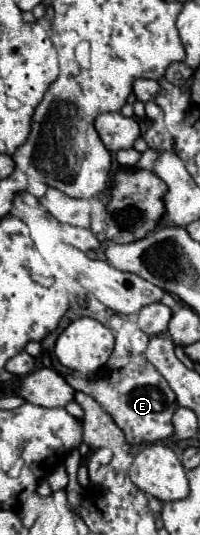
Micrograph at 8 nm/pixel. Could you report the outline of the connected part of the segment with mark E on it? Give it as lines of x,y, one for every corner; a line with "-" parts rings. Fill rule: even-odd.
134,356
132,362
120,370
110,372
110,376
100,380
88,380
74,374
64,374
66,382
76,390
92,396
116,422
116,426
124,432
128,444
152,444
172,436
172,414
176,410
176,396
170,390
168,382
156,372
156,368
144,358

